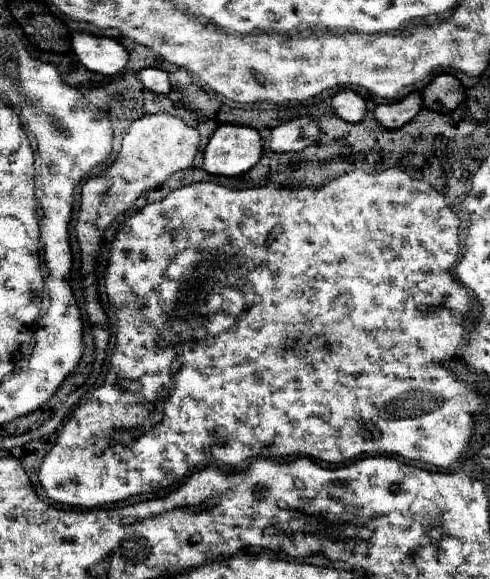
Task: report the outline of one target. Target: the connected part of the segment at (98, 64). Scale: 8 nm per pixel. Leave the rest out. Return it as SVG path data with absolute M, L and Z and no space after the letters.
M88 31L72 33L72 49L86 69L102 75L120 73L128 63L128 51L118 41Z

